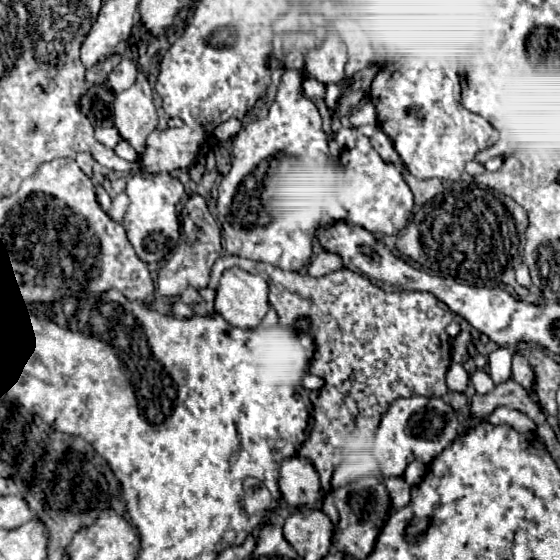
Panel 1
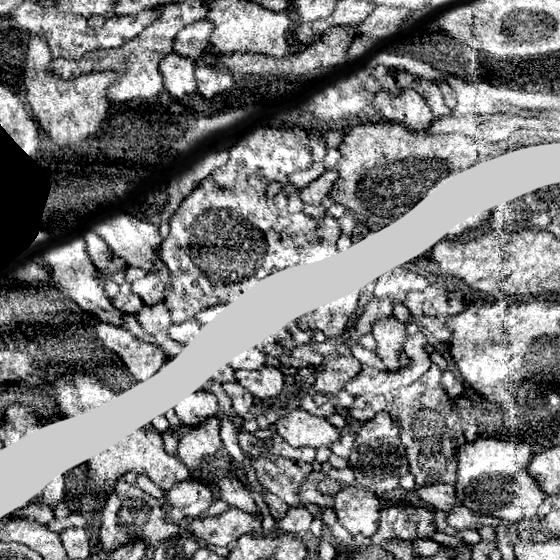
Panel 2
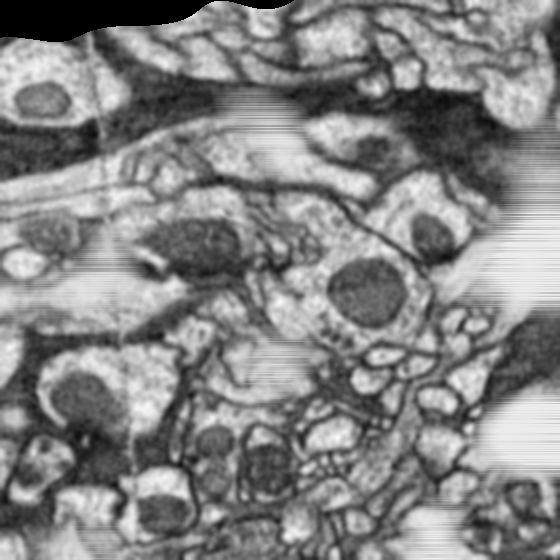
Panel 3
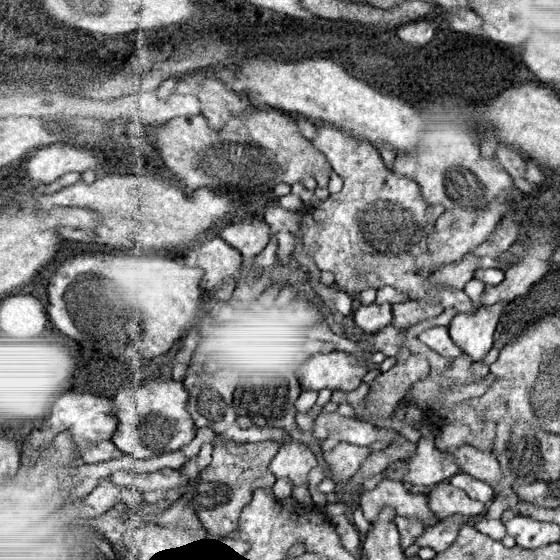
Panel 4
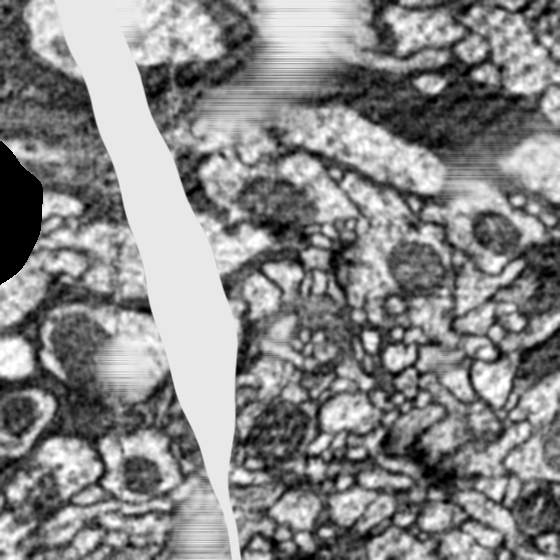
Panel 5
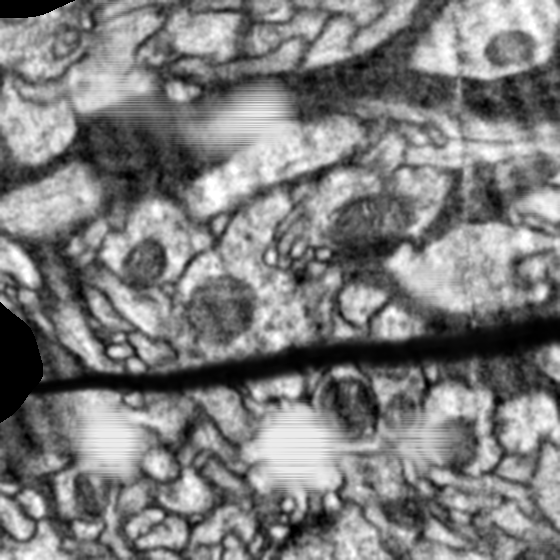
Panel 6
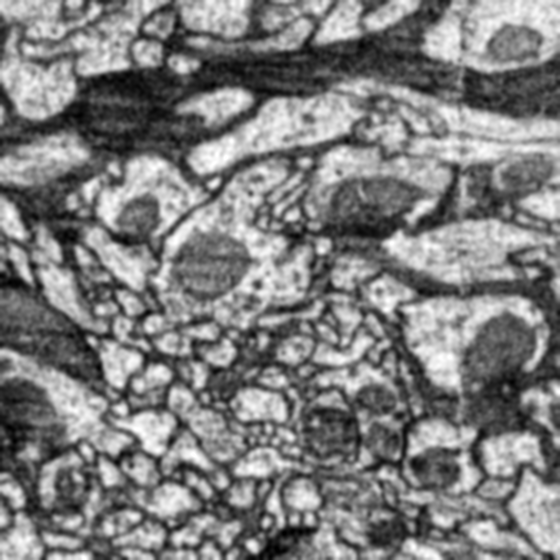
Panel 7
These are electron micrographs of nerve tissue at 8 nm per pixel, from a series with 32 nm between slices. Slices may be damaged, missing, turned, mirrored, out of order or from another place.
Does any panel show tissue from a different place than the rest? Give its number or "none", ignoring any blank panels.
1

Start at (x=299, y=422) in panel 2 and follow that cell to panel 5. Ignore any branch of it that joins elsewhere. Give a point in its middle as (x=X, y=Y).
(x=347, y=413)

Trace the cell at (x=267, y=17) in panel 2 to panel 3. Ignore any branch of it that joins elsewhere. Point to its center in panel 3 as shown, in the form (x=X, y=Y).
(x=345, y=36)

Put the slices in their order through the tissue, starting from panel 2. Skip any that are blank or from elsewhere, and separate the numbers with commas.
2, 3, 7, 6, 4, 5

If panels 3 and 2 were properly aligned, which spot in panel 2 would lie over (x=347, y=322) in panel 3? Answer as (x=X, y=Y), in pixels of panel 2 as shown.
(x=253, y=277)

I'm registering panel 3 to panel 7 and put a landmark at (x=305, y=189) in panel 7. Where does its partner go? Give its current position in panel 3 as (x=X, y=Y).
(x=265, y=225)

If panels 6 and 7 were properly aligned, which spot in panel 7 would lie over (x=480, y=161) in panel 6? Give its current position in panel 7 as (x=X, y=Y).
(x=477, y=158)

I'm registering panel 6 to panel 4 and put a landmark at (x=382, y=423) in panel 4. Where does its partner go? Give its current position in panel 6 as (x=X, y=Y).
(x=230, y=442)

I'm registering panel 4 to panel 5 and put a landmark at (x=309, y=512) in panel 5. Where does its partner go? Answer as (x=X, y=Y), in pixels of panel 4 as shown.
(x=306, y=468)

